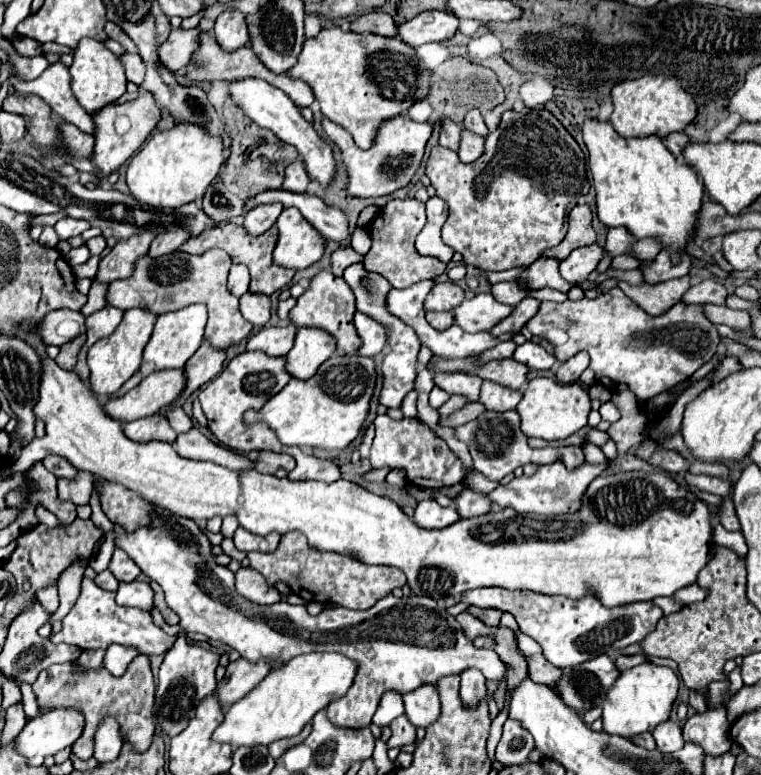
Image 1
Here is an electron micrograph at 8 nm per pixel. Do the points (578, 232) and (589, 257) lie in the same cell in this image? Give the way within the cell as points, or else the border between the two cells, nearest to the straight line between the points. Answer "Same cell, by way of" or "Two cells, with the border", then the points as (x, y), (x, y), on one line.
Two cells, with the border (561, 261), (567, 259), (567, 257), (575, 249), (581, 248), (582, 246), (592, 245), (594, 242), (596, 242)

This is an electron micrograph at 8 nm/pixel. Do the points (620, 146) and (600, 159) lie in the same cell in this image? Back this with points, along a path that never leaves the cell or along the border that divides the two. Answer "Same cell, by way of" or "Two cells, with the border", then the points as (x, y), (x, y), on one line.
Same cell, by way of (603, 165)

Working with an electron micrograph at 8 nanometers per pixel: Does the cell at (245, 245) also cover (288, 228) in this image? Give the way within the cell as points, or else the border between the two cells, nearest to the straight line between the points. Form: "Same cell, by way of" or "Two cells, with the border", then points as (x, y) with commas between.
Two cells, with the border (276, 226), (276, 228), (278, 229), (278, 239), (272, 254), (273, 263), (275, 265), (284, 267), (288, 270), (292, 269), (296, 272)

